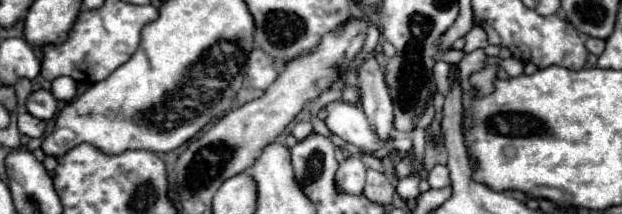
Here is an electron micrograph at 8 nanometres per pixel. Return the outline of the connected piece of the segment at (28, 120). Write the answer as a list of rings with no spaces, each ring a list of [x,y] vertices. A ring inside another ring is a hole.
[[[18,113],[18,129],[28,137],[42,137],[46,129],[46,121],[32,117],[30,113]]]

